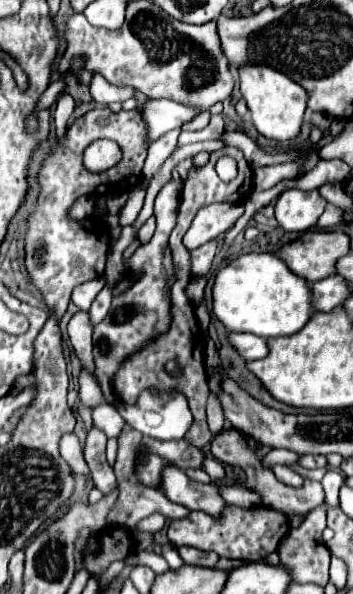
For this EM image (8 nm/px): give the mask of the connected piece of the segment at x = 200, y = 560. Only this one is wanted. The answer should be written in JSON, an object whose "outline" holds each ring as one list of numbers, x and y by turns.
{"outline":[[181,546,179,554,183,558,185,564,193,564,193,566,215,566,219,556,215,552,203,552,191,546]]}

